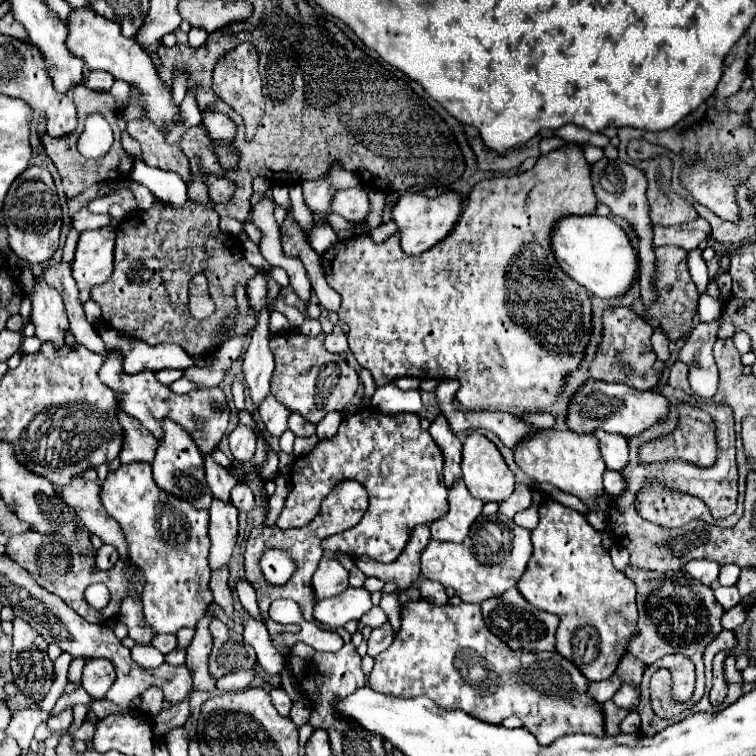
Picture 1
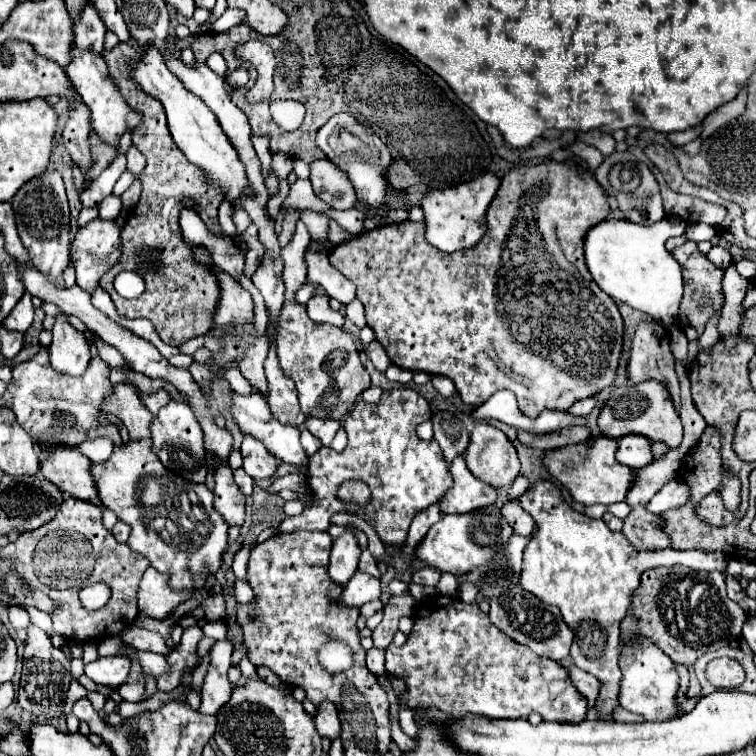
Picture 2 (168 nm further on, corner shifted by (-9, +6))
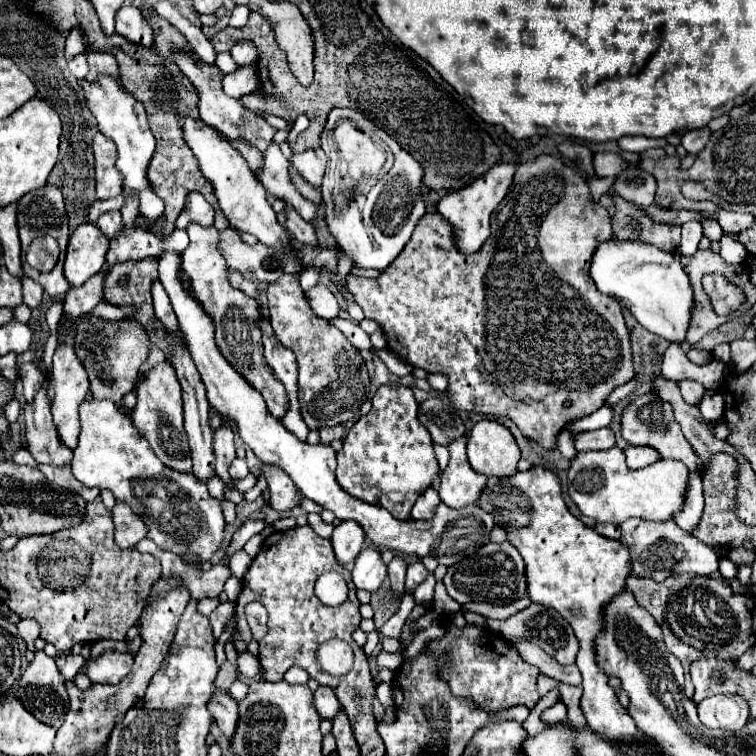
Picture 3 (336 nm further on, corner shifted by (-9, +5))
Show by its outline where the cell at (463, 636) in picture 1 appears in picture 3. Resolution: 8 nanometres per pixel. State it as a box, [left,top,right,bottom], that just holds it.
[429,621,541,711]

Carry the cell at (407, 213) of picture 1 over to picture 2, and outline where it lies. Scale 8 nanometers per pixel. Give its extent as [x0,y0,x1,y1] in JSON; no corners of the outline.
[421,174,499,252]

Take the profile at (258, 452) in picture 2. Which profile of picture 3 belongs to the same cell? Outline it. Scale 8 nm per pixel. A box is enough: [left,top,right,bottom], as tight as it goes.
[263,465,303,513]

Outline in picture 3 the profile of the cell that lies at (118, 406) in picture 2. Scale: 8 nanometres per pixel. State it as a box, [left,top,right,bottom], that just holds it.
[75,317,151,411]

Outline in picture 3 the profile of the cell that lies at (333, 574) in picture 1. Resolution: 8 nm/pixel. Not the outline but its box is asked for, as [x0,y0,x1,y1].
[331,521,365,567]

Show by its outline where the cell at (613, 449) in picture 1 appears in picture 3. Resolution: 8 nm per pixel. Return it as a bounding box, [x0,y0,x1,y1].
[625,445,659,469]

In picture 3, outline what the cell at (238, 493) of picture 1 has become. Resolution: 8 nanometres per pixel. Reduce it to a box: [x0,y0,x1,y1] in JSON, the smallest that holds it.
[229,459,249,479]

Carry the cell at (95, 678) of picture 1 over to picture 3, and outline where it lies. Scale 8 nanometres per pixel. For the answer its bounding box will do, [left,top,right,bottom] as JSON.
[85,651,133,685]

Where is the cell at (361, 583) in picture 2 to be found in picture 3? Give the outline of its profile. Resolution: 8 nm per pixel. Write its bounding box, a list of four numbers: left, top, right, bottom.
[353,547,387,591]

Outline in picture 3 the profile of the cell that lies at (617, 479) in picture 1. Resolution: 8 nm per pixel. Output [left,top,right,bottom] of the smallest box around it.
[619,519,719,581]

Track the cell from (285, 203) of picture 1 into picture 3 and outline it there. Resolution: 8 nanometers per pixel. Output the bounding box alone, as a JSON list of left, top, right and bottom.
[267,275,369,429]

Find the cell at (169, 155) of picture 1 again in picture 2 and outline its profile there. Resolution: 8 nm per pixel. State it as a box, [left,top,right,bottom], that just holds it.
[101,42,225,346]

